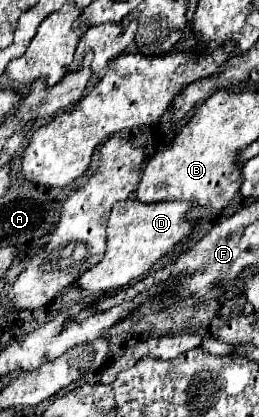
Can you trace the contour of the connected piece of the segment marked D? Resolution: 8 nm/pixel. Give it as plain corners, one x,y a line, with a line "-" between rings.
138,199
118,201
108,219
108,243
106,253
100,263
88,269
76,285
80,289
104,293
112,289
122,289
128,283
142,279
148,269
166,253
174,251
192,231
192,223
184,219
186,211
190,209
190,201
176,201
176,203
140,203

